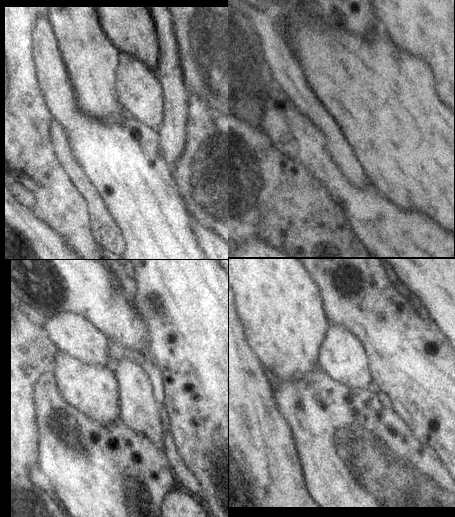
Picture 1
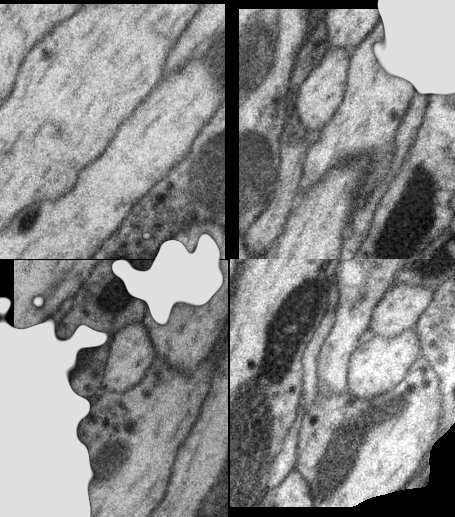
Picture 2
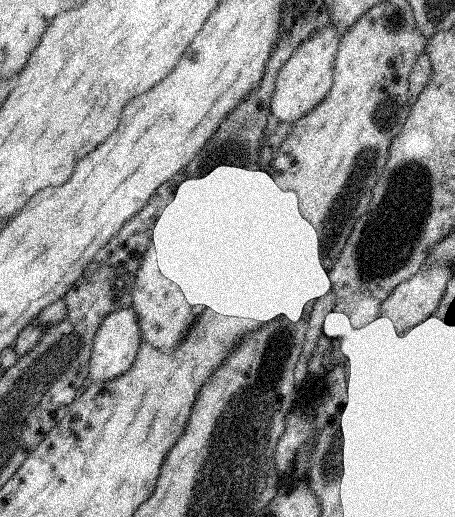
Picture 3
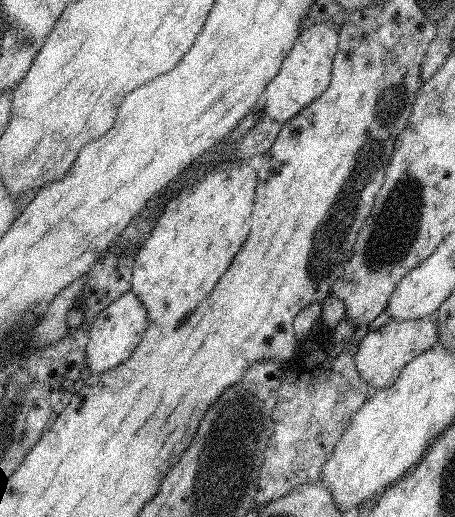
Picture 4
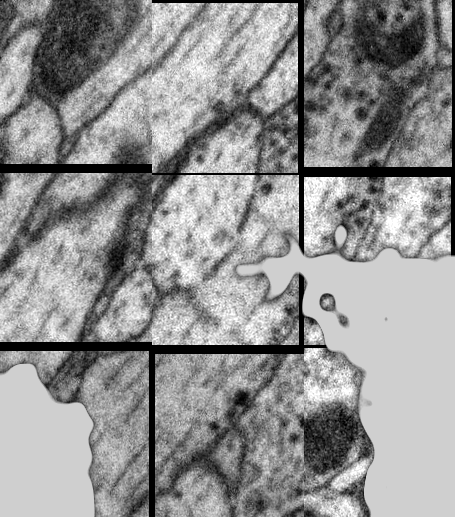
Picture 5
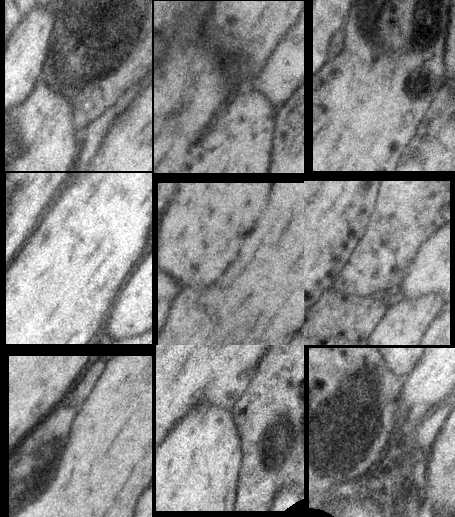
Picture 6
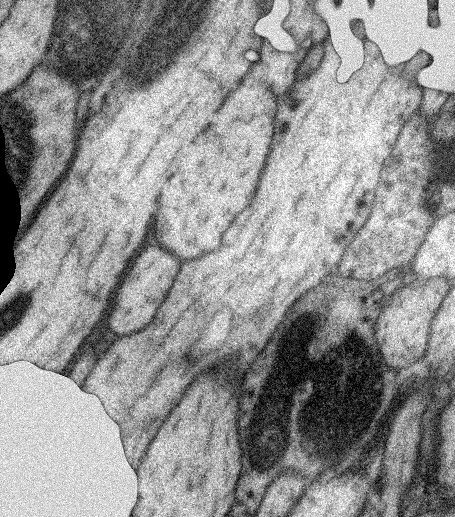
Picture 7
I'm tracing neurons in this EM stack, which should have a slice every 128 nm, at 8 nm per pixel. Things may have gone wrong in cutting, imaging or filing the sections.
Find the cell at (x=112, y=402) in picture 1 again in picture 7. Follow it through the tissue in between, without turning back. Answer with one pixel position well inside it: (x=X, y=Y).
(x=402, y=333)

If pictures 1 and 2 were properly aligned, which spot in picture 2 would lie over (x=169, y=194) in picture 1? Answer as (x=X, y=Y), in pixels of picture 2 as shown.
(x=300, y=196)

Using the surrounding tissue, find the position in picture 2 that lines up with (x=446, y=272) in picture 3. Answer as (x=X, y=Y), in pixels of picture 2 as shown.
(x=448, y=261)

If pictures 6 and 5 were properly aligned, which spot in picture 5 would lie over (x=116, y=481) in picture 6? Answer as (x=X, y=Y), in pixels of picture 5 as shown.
(x=104, y=476)

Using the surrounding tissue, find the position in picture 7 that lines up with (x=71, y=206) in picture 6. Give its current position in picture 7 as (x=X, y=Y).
(x=65, y=208)

